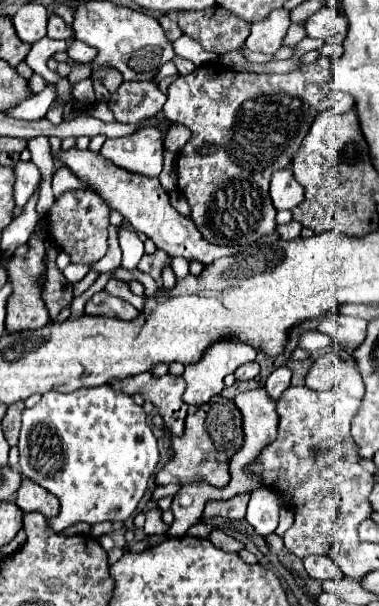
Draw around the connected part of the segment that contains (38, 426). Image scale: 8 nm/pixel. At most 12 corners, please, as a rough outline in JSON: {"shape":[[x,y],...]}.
{"shape":[[107,384],[23,412],[23,476],[55,532],[127,520],[159,464]]}

